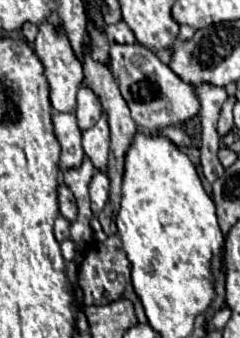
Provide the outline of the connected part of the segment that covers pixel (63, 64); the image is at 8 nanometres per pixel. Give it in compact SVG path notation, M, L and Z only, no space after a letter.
M44 21L40 25L40 31L38 31L36 41L34 41L34 49L36 49L38 57L40 57L40 61L44 63L44 73L46 73L48 83L50 83L50 101L52 101L52 107L56 111L62 111L62 113L72 113L76 109L76 91L78 91L78 87L84 81L80 59L72 51L68 39L64 35L60 35L56 31L54 23L50 23L50 21Z

